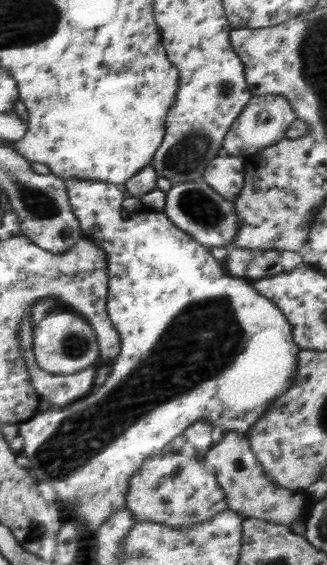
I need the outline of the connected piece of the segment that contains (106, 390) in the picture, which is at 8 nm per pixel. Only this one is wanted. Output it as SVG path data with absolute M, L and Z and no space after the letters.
M66 179L65 184L68 188L69 203L78 220L81 221L81 231L84 233L81 237L100 245L106 251L106 263L108 263L106 313L120 336L120 352L110 366L112 367L110 376L106 378L106 382L100 388L94 389L89 396L87 394L58 411L48 409L40 415L33 416L32 419L19 426L18 436L24 438L22 451L30 460L30 472L34 478L51 482L56 492L58 505L63 506L68 515L84 521L86 530L92 535L102 524L108 522L114 511L122 510L122 506L125 506L130 480L133 478L134 472L142 467L146 459L163 451L168 442L176 436L182 435L194 423L202 420L214 428L220 428L223 434L238 432L248 438L248 430L252 428L252 424L257 423L258 419L273 406L274 400L294 384L294 374L298 370L298 354L301 350L292 340L292 325L282 313L281 308L262 296L257 289L252 288L249 280L228 275L222 266L222 261L216 259L207 247L174 225L166 213L143 208L132 212L129 218L122 218L120 211L126 195L118 190L117 185L106 181L84 179Z

